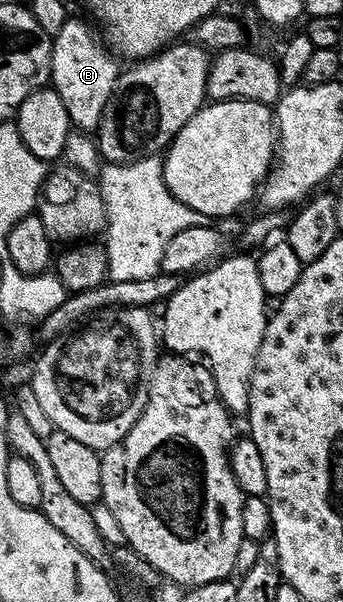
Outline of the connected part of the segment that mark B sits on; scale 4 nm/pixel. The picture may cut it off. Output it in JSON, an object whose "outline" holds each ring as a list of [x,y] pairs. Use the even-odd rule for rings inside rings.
{"outline":[[[71,16],[63,24],[59,34],[52,37],[51,86],[63,98],[67,106],[67,118],[78,132],[96,133],[103,118],[103,110],[109,105],[111,94],[117,85],[119,75],[118,61],[108,52],[104,43],[92,30],[77,17]]]}

